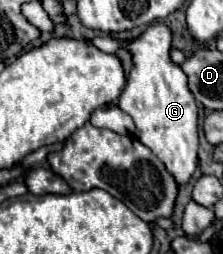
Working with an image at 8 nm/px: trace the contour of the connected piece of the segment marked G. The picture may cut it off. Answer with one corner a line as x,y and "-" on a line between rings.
151,25
139,39
131,43
119,43
112,36
93,37
87,43
105,53
114,53
119,47
125,47
133,55
133,69
121,93
119,107
135,121
135,137
153,151
169,175
173,175
175,183
185,187
197,169
197,105
187,87
185,73
169,59
169,29
165,25

